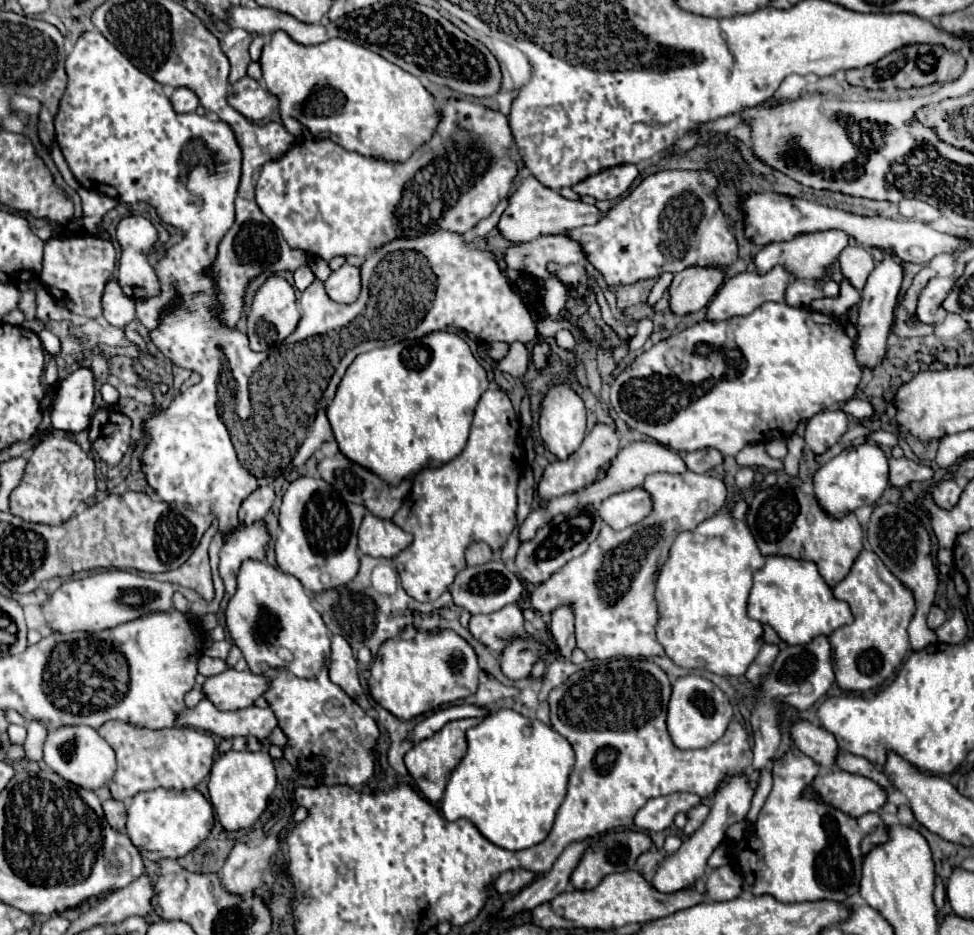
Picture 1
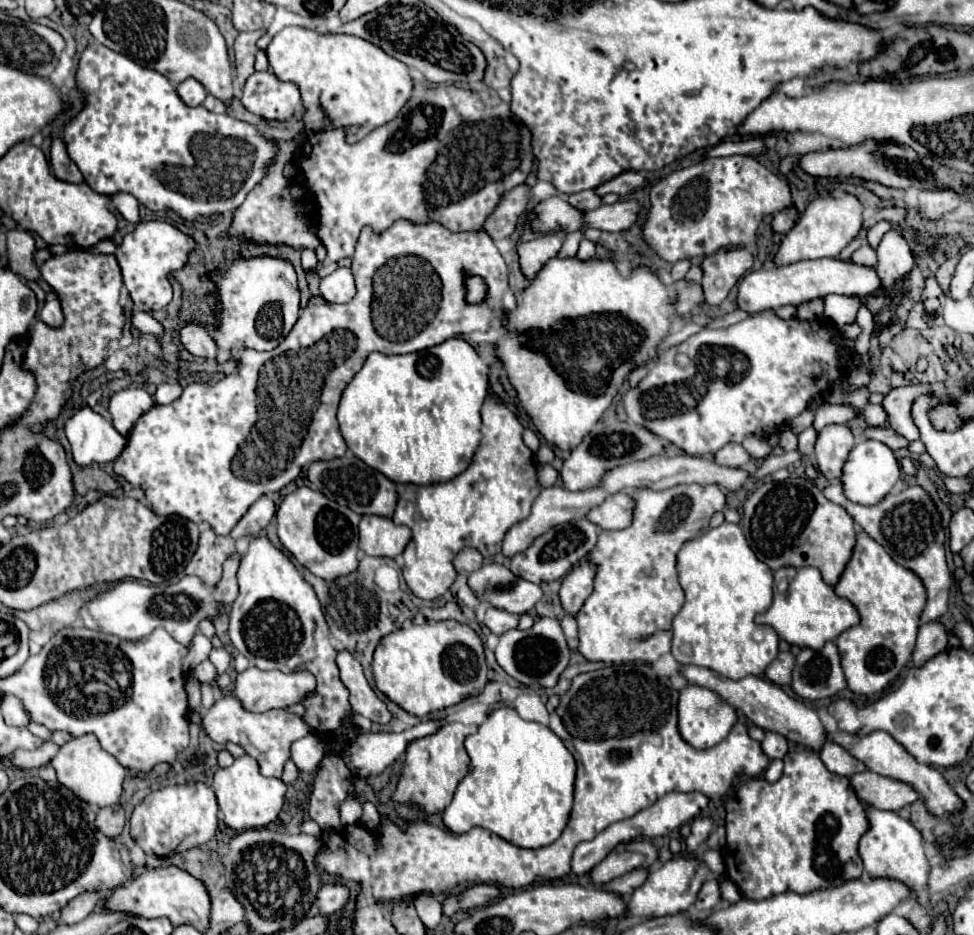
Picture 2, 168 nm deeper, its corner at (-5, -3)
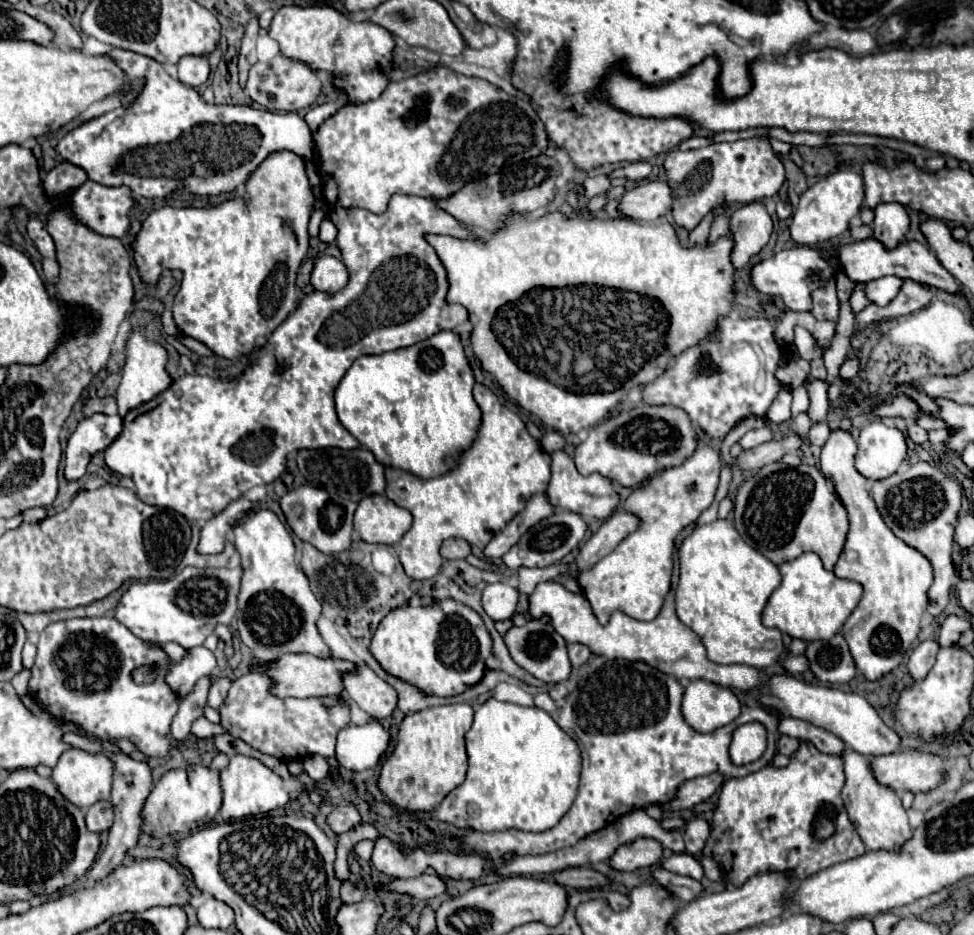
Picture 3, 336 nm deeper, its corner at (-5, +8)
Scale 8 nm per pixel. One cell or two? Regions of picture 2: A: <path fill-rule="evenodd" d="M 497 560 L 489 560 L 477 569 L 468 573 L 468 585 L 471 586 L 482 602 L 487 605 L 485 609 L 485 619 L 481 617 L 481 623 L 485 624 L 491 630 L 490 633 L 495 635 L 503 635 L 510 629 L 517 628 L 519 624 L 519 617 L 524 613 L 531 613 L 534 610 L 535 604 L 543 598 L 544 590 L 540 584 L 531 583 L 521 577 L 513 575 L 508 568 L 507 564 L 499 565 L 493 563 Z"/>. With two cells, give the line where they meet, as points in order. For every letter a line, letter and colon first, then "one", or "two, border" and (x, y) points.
A: two, border (487, 606), (499, 606), (519, 616)

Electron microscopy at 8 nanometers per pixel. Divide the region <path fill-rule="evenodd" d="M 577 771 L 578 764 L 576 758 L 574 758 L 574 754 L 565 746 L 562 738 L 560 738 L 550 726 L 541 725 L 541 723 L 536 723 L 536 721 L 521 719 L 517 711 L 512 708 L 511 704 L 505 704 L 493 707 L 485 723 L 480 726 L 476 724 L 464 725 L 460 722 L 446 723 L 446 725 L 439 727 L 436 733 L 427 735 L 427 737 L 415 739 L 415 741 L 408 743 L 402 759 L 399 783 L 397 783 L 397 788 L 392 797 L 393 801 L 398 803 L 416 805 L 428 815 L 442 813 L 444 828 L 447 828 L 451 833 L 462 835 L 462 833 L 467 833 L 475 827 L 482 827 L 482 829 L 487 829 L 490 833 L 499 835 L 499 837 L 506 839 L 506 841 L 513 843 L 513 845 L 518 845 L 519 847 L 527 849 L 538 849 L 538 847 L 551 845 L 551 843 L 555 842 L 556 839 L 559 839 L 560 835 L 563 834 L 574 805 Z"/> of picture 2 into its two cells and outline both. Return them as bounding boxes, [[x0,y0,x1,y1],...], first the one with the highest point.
[[442,704,578,849],[393,723,478,815]]

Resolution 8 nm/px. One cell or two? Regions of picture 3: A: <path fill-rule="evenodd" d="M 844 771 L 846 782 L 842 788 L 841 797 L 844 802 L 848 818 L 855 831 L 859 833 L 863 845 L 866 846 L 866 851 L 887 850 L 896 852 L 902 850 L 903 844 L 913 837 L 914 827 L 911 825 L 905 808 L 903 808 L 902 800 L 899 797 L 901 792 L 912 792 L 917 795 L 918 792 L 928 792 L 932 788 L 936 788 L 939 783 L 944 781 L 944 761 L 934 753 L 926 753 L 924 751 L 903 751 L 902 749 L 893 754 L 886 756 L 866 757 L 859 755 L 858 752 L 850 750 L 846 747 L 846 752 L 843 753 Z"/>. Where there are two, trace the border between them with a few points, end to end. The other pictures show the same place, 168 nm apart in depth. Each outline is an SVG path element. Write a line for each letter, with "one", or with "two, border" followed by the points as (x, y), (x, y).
A: two, border (869, 758), (872, 776), (883, 786), (889, 787), (898, 793)

